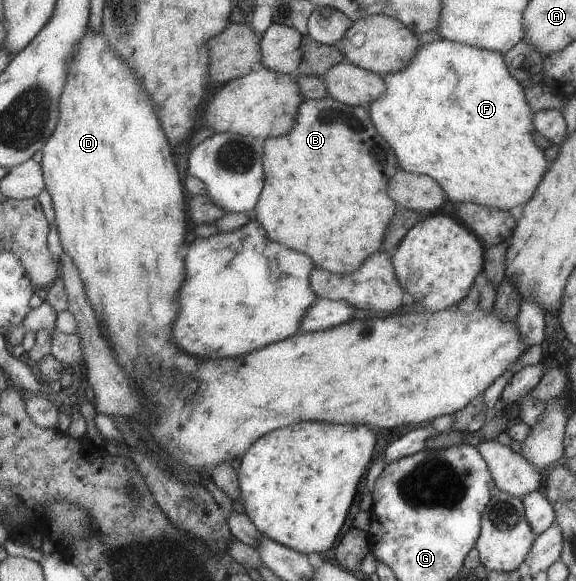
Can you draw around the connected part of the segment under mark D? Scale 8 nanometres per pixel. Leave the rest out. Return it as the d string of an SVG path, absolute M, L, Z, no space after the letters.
M88 31L83 36L82 43L79 44L75 52L75 59L67 64L67 82L63 88L62 98L59 102L59 124L54 134L47 140L46 146L42 147L43 157L41 167L45 180L45 187L49 190L53 200L54 224L58 229L62 248L66 251L76 268L80 271L80 278L84 282L85 293L88 302L93 305L97 319L103 328L106 328L102 336L108 344L112 342L111 349L114 353L116 362L126 372L135 386L143 392L145 407L141 408L139 415L134 416L145 428L149 428L152 438L160 447L159 452L169 462L176 462L188 471L195 472L199 476L204 471L209 474L213 468L220 463L231 463L234 458L240 458L252 446L255 440L264 436L280 426L290 426L298 424L302 420L320 420L320 422L332 422L332 424L366 424L374 428L398 428L398 426L408 426L408 424L420 424L420 422L430 422L436 417L453 414L466 406L478 394L482 394L498 376L504 374L513 362L526 350L525 342L517 327L517 321L505 321L494 310L486 313L478 307L474 312L463 313L457 307L450 307L443 311L424 311L411 314L398 314L386 316L384 319L374 317L372 319L352 319L346 324L339 324L336 328L331 328L320 332L300 332L296 336L290 336L288 340L270 344L268 348L260 348L256 352L250 352L248 356L238 356L238 358L224 358L224 360L202 360L199 356L188 356L182 350L178 350L172 344L172 322L178 316L178 302L174 300L174 294L178 292L180 284L186 278L184 272L184 236L186 236L186 212L184 212L184 190L182 182L178 178L178 170L172 158L172 148L166 140L166 134L148 102L146 92L138 84L134 72L114 54L112 46L104 33L95 34Z

